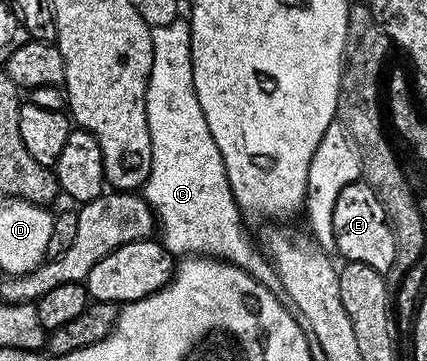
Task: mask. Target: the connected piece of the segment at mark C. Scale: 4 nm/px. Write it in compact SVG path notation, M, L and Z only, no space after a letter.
M178 19L174 23L166 23L166 27L152 29L152 66L144 98L146 119L150 127L150 175L142 186L142 196L158 218L160 244L180 259L214 257L217 261L230 261L239 269L246 270L258 283L275 286L276 268L258 249L256 254L256 249L240 222L242 214L230 191L230 179L226 175L218 143L214 143L214 135L210 135L210 127L206 127L206 115L202 115L202 107L194 91L192 27L187 20Z

